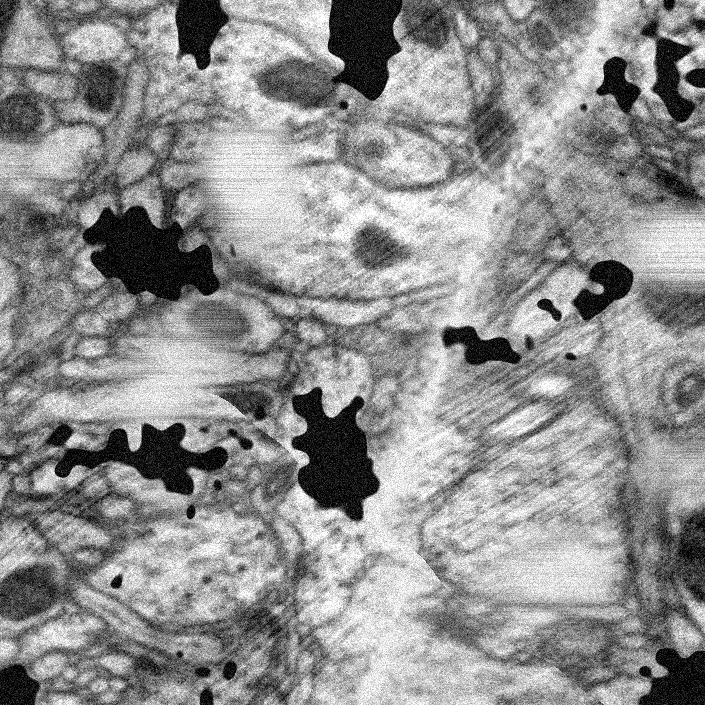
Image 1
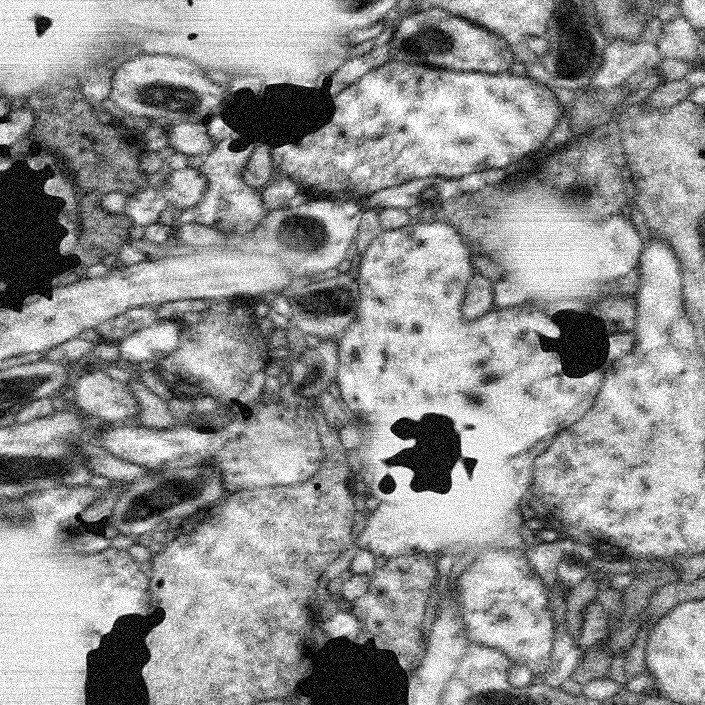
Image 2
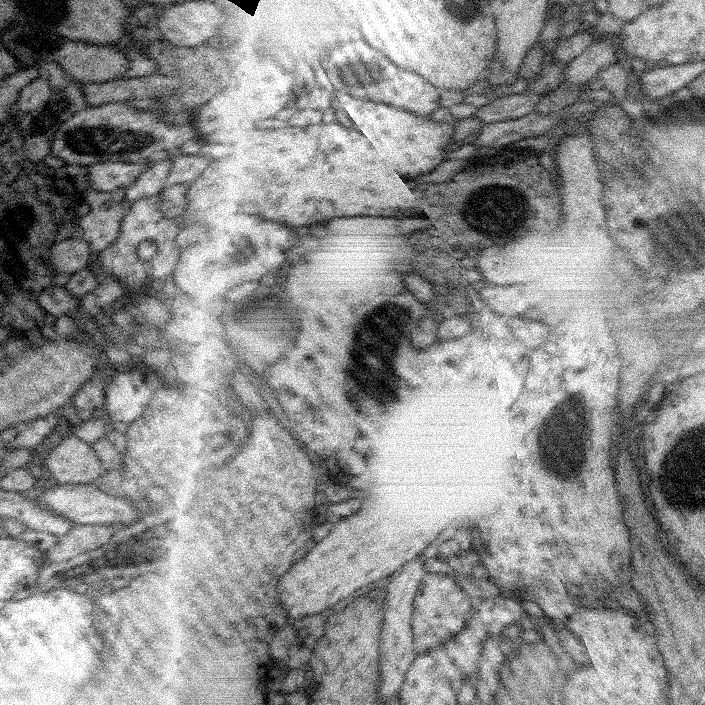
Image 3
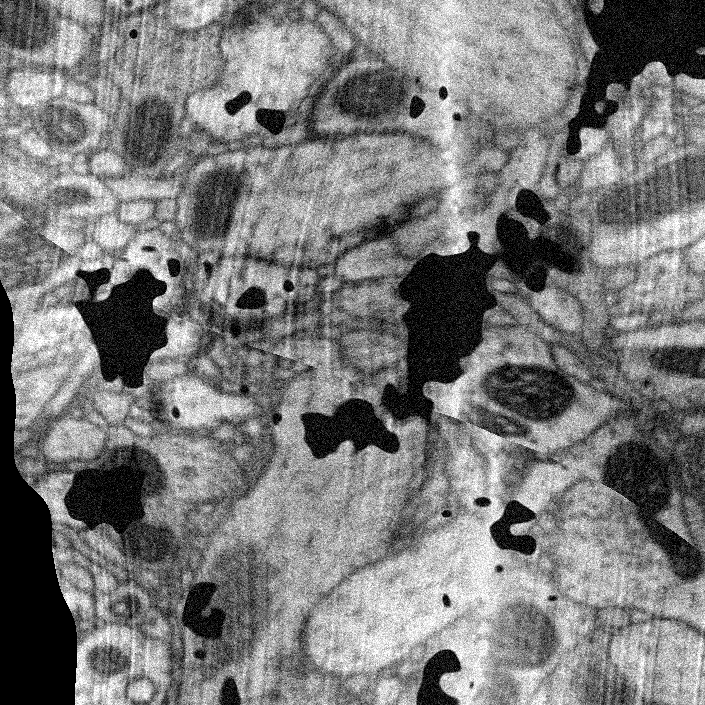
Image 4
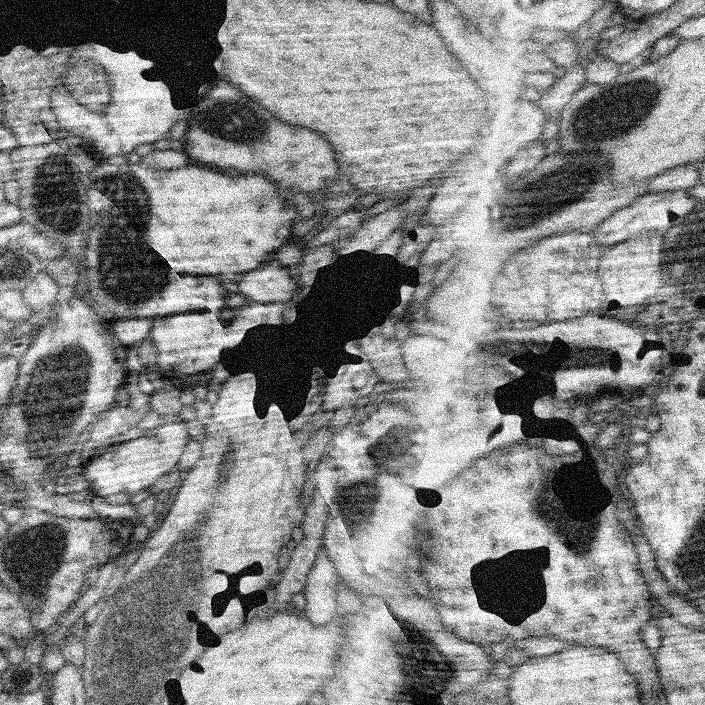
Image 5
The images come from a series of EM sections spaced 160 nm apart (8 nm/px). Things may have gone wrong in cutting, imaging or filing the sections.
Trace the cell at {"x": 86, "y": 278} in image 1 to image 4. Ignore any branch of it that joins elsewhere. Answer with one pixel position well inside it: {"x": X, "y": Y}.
{"x": 109, "y": 232}

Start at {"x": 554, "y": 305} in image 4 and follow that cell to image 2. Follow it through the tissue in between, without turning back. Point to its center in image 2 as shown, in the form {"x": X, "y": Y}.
{"x": 611, "y": 249}

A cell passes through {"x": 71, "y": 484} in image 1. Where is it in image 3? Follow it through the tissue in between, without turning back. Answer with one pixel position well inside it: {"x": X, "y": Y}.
{"x": 126, "y": 399}

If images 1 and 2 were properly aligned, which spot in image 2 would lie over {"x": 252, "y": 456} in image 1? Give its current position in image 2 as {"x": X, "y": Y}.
{"x": 294, "y": 327}

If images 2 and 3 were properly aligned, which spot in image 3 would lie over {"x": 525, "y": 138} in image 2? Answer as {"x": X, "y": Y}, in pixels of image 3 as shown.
{"x": 455, "y": 156}

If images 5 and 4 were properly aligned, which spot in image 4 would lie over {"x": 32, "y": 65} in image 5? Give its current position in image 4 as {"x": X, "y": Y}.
{"x": 155, "y": 53}

